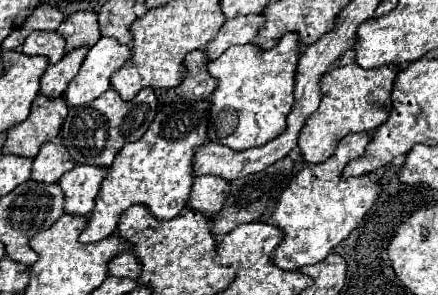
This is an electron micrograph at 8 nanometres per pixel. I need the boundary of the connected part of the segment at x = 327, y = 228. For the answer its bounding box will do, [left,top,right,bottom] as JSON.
[271,133,381,271]

